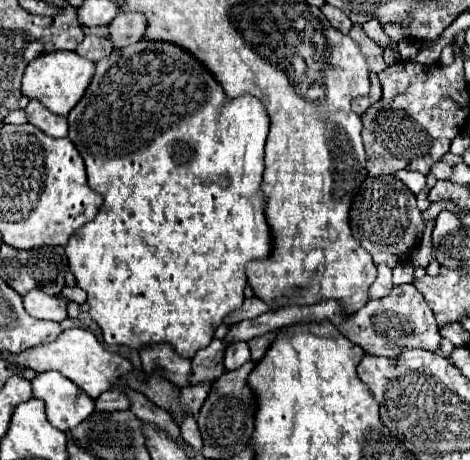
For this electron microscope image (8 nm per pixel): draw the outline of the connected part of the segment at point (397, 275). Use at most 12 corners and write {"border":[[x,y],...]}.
{"border":[[402,263],[394,269],[394,285],[412,283],[412,265]]}

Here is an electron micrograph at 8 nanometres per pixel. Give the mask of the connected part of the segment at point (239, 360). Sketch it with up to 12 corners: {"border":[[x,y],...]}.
{"border":[[248,343],[226,347],[224,367],[234,371],[250,359]]}

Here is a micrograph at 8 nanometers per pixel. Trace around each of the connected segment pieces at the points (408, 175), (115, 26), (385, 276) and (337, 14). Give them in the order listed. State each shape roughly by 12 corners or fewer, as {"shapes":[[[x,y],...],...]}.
{"shapes":[[[416,171],[394,173],[418,195],[426,189],[426,177]],[[118,13],[108,25],[114,49],[142,39],[146,19],[140,13]],[[378,265],[370,299],[382,299],[392,291],[392,269]],[[324,5],[322,13],[334,29],[350,33],[352,23],[344,11]]]}

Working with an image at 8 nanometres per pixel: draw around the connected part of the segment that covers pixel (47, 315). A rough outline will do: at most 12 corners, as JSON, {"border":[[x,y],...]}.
{"border":[[44,291],[24,295],[34,319],[64,321],[68,301]]}

